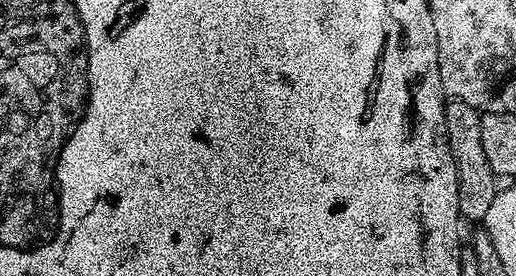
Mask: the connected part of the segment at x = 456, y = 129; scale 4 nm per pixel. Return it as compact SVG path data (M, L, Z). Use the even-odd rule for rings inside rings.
M449 99L445 104L445 136L451 149L451 157L455 161L459 209L462 220L465 221L468 219L484 221L487 209L491 209L491 201L495 201L499 190L498 176L493 174L487 161L487 153L483 153L483 136L479 133L481 117L482 112L478 108L458 99Z

